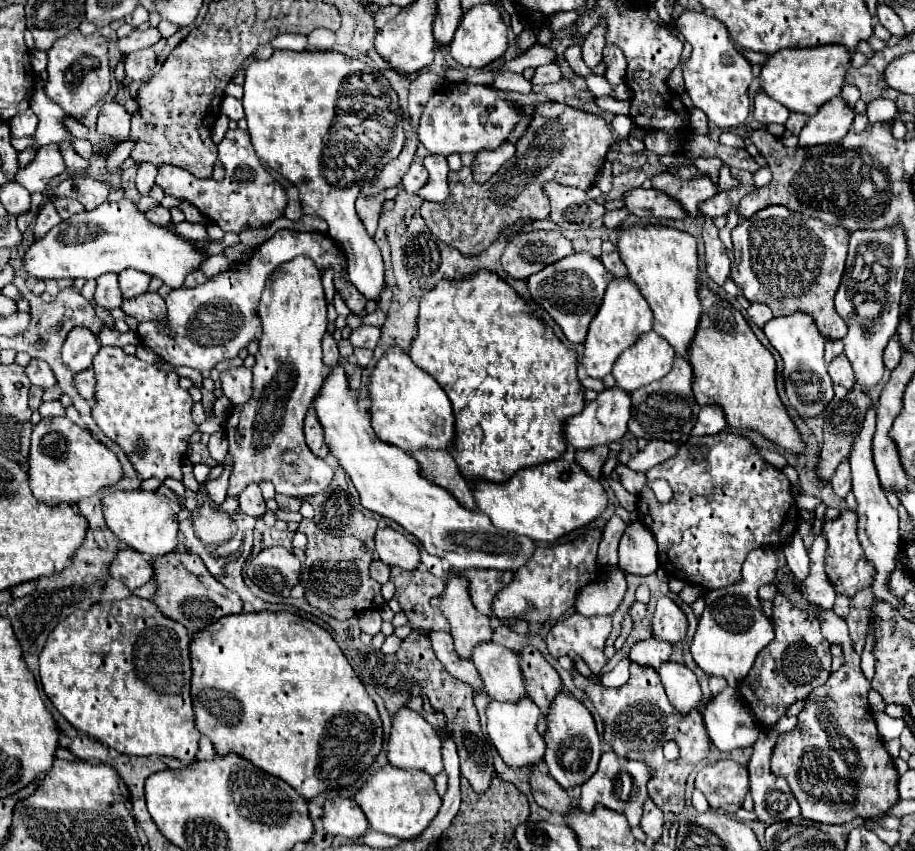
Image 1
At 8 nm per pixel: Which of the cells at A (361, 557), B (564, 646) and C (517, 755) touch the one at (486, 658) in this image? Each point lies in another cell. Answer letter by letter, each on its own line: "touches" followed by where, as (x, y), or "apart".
A: apart
B: apart
C: touches (508, 701)

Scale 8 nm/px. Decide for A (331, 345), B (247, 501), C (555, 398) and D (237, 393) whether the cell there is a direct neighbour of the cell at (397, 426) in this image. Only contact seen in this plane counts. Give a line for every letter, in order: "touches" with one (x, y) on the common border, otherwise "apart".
A: apart
B: apart
C: touches (443, 391)
D: apart

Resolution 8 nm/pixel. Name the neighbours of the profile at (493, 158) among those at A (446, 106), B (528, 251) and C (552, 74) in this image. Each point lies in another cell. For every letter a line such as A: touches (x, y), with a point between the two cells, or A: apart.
A: touches (492, 149)
B: apart
C: apart

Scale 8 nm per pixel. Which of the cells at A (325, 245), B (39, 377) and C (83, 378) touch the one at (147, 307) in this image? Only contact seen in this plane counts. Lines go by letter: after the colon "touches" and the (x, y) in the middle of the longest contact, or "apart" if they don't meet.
A: touches (154, 323)
B: apart
C: apart

